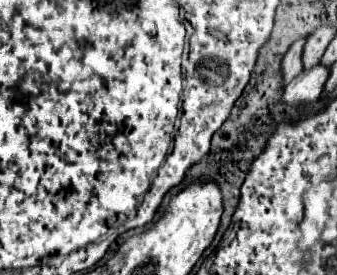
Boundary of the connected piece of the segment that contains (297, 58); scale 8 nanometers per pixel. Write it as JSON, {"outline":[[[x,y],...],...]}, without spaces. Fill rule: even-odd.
{"outline":[[[305,38],[297,40],[287,54],[281,60],[281,74],[283,74],[283,84],[289,84],[289,80],[293,80],[297,74],[301,74],[303,64],[301,64],[301,48],[305,44]]]}

